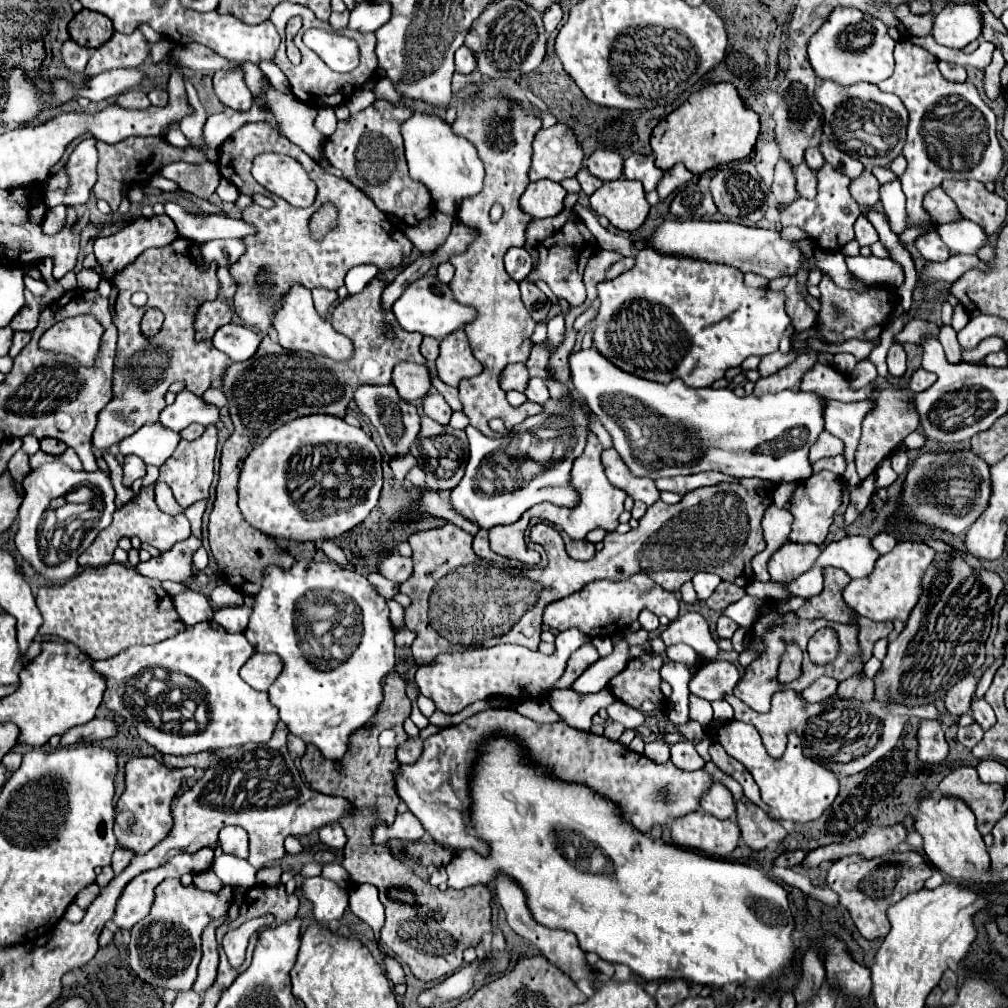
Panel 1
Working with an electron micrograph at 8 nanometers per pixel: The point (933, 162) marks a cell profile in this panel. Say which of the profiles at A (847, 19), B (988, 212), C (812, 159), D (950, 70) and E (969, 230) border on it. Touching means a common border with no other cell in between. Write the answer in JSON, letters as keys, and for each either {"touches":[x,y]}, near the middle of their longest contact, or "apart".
{"A":{"touches":[894,64]},"B":{"touches":[963,179]},"C":"apart","D":{"touches":[944,77]},"E":{"touches":[942,239]}}

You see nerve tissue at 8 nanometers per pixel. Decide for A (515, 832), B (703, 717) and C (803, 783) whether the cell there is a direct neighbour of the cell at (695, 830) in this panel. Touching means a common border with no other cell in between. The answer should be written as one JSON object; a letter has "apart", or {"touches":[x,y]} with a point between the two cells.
{"A":{"touches":[700,852]},"B":"apart","C":"apart"}

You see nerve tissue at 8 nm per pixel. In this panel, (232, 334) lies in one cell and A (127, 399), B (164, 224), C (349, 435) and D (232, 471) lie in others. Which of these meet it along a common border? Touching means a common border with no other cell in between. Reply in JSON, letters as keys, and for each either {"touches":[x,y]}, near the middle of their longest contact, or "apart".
{"A":{"touches":[220,351]},"B":"apart","C":"apart","D":{"touches":[251,355]}}

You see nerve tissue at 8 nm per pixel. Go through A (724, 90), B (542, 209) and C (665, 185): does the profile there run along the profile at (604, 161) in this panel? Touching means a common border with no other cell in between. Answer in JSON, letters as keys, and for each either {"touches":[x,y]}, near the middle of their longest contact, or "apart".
{"A":{"touches":[622,167]},"B":"apart","C":"apart"}

